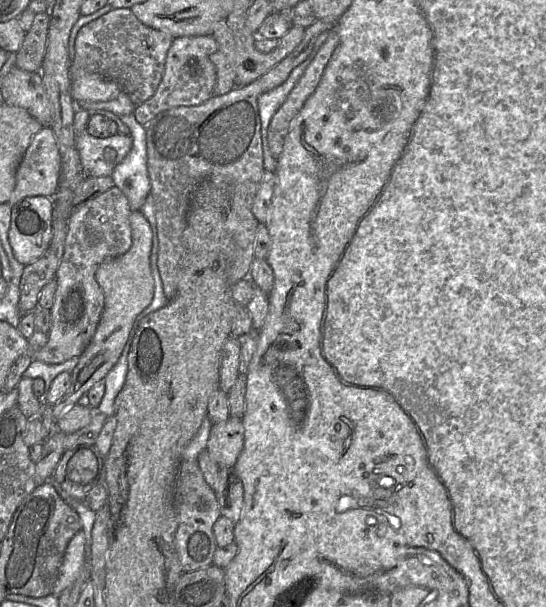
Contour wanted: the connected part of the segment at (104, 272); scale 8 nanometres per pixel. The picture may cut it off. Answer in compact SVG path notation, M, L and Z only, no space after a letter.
M140 211L130 215L132 244L121 256L102 262L96 270L96 280L100 285L105 304L96 332L79 357L77 366L72 371L72 381L66 394L52 406L56 420L75 404L97 383L104 380L108 372L119 360L129 337L136 317L151 303L154 293L154 282L151 271L150 256L153 235L150 224Z

